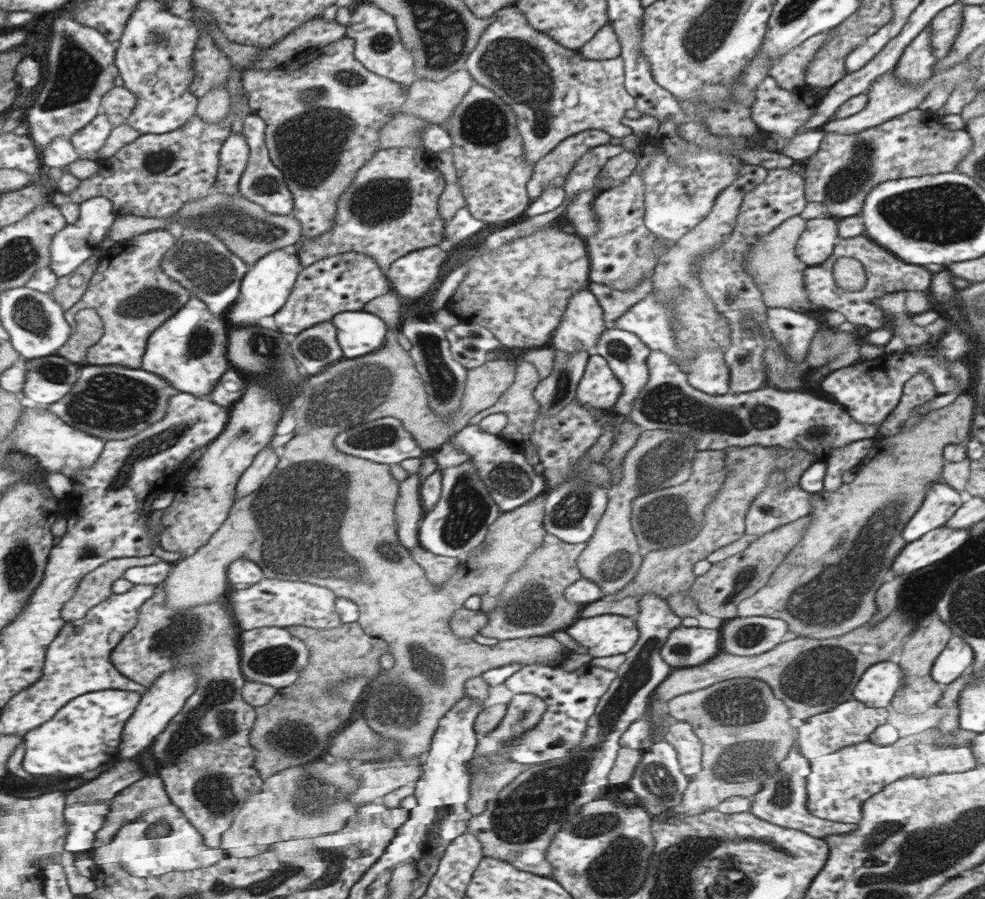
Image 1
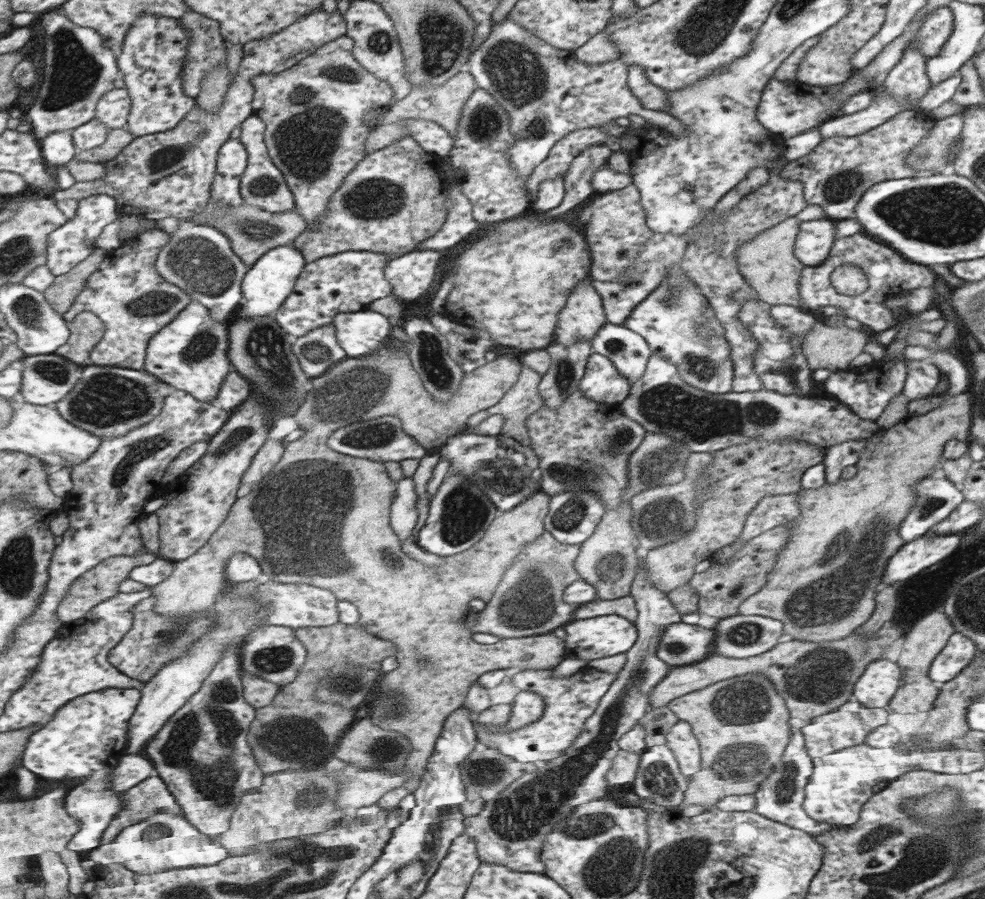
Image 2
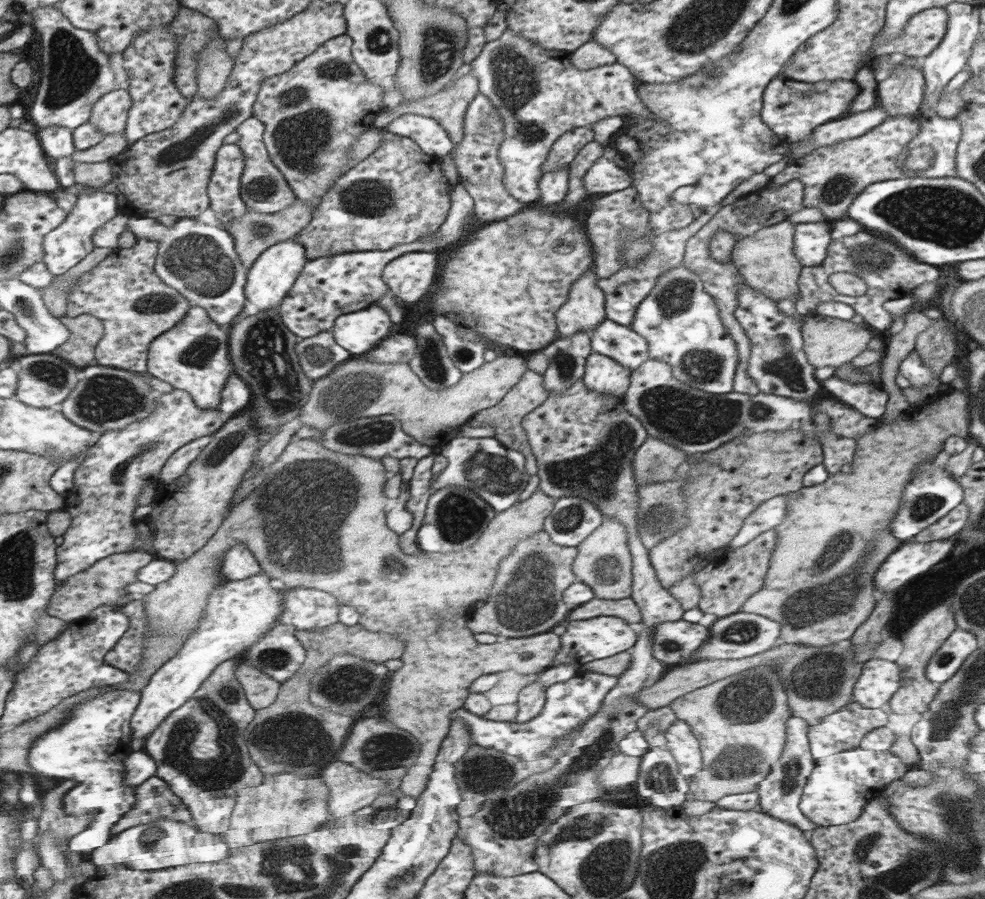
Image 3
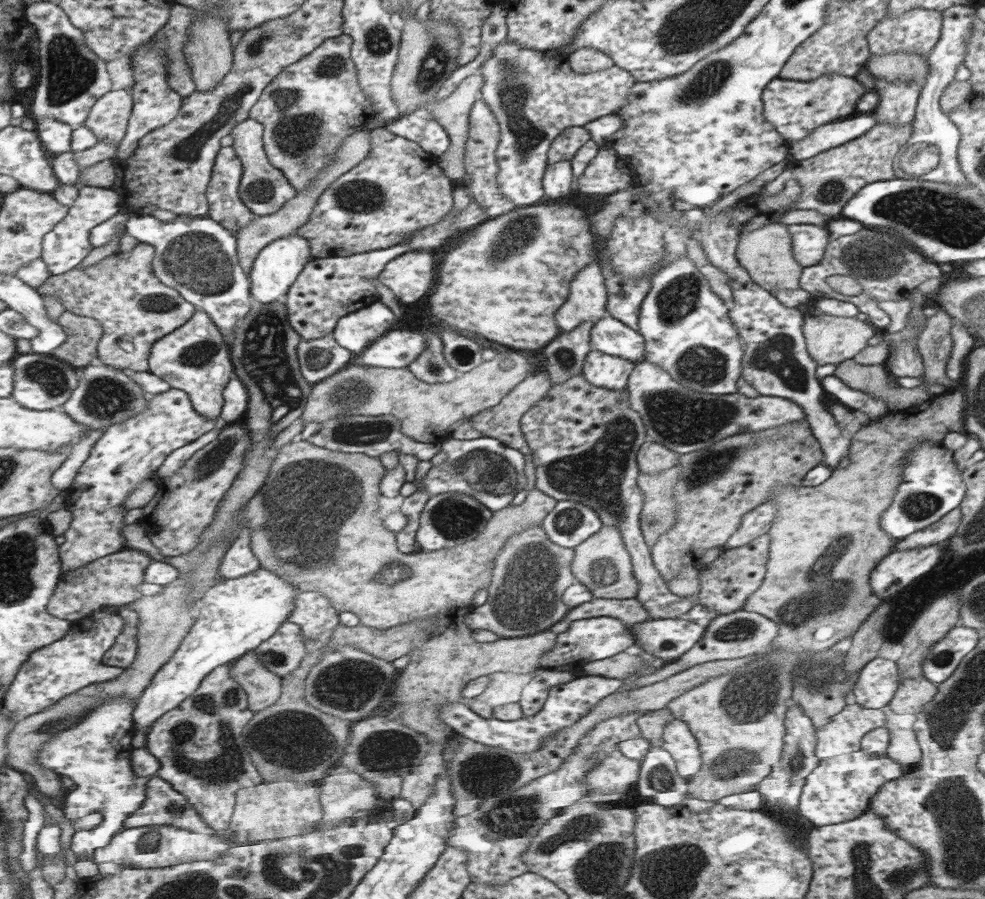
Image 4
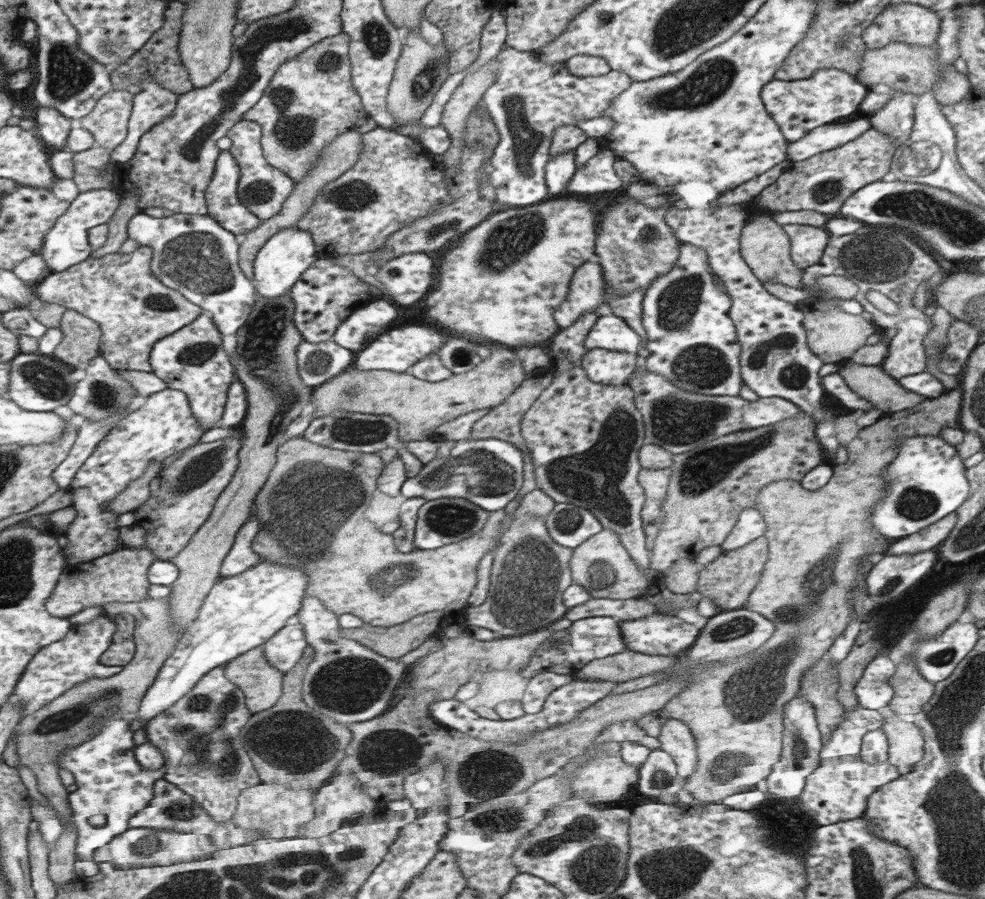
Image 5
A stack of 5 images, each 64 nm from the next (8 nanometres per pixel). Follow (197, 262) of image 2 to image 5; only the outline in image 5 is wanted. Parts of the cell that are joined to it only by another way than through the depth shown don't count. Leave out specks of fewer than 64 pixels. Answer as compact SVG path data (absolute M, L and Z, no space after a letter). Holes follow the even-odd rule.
M149 214L133 216L129 238L141 246L155 248L153 270L169 288L183 292L191 302L199 304L205 314L215 318L223 334L237 334L255 310L257 282L241 268L241 238L207 216L175 214L171 218L155 218Z

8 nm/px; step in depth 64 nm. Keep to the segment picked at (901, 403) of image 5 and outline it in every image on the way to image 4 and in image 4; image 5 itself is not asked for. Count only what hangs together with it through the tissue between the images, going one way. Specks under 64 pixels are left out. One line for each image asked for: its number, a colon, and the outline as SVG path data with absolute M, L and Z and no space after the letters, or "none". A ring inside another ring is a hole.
4: M939 310L939 312L935 312L935 316L927 318L925 328L923 328L921 334L917 336L917 350L919 350L919 354L921 354L923 368L927 370L927 376L929 376L929 378L925 378L925 380L921 382L921 386L917 386L917 388L897 388L897 390L891 390L891 388L887 386L887 378L885 378L885 374L887 374L887 372L885 372L885 364L861 366L861 364L855 364L853 360L847 360L847 362L841 362L841 364L835 366L833 376L839 378L839 380L841 380L843 384L847 384L849 388L863 390L863 392L867 392L869 396L887 402L889 408L899 406L901 412L911 410L911 408L915 408L915 406L921 406L923 402L929 402L929 400L933 398L933 396L929 394L929 386L931 386L931 384L941 384L941 386L945 386L947 390L959 390L961 386L959 386L957 382L951 382L951 380L945 378L945 364L947 364L947 360L949 360L949 356L951 356L951 350L953 350L951 336L949 336L949 330L951 330L953 324L955 324L953 318L951 318L945 310Z

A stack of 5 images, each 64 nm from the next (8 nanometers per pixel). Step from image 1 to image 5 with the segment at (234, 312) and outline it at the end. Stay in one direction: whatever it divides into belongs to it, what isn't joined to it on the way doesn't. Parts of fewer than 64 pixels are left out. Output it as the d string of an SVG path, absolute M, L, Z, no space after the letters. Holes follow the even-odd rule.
M299 228L279 232L275 238L271 238L271 242L267 246L263 246L263 250L259 252L259 258L255 262L255 282L259 288L257 296L275 300L275 298L291 294L291 290L295 288L295 284L299 284L303 274L309 268L313 268L313 264L317 262L317 256L315 256L317 252L319 252L319 248L317 248L311 232L303 232Z

